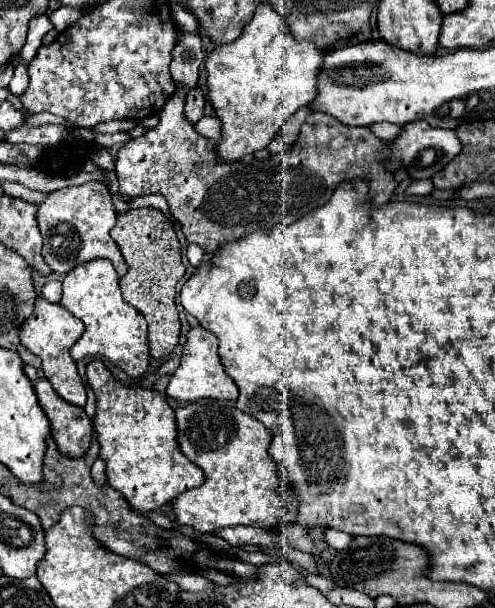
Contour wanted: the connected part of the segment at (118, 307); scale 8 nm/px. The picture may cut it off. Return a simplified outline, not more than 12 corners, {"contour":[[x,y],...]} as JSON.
{"contour":[[109,260],[75,266],[61,306],[85,324],[73,360],[147,372],[147,322]]}

